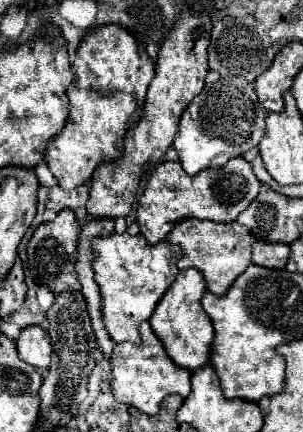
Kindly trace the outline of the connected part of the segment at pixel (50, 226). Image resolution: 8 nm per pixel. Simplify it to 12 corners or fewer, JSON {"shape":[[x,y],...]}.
{"shape":[[62,210],[28,242],[34,280],[80,292],[74,270],[80,224]]}

